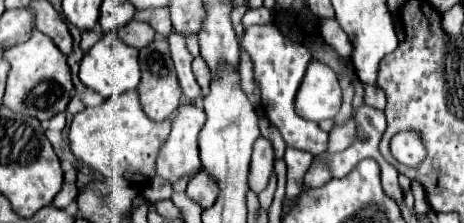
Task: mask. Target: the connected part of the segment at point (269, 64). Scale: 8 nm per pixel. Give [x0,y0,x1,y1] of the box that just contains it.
[240,23,328,153]

